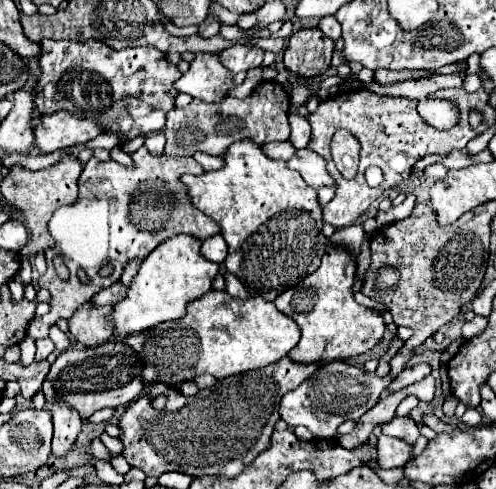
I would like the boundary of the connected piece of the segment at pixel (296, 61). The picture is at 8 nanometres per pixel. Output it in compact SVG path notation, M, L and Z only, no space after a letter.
M319 28L299 30L291 34L283 62L287 70L301 78L313 78L329 68L333 46L333 40L329 40Z

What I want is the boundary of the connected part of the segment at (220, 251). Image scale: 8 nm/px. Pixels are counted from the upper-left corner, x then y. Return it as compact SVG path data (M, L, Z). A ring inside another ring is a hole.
M211 236L211 238L205 238L201 240L201 250L199 250L207 260L215 262L215 264L221 264L227 256L227 244L223 240L223 236Z

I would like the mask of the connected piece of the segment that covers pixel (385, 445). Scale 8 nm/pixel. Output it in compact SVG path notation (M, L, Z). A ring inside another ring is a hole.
M381 434L377 440L377 454L381 468L403 468L413 458L413 446L405 444L405 440Z

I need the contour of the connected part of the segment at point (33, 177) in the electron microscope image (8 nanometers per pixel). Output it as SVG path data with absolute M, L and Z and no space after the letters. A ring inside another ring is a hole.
M63 154L59 162L51 164L49 168L37 170L37 172L31 172L23 166L13 166L9 170L7 178L1 182L3 198L23 212L25 224L31 232L31 240L21 250L23 258L29 258L31 254L35 254L39 250L47 250L49 246L55 244L53 236L47 230L47 222L51 220L51 216L57 208L67 206L67 204L75 204L75 200L77 200L77 178L79 178L81 170L83 170L83 164L77 158L71 158L71 154Z

